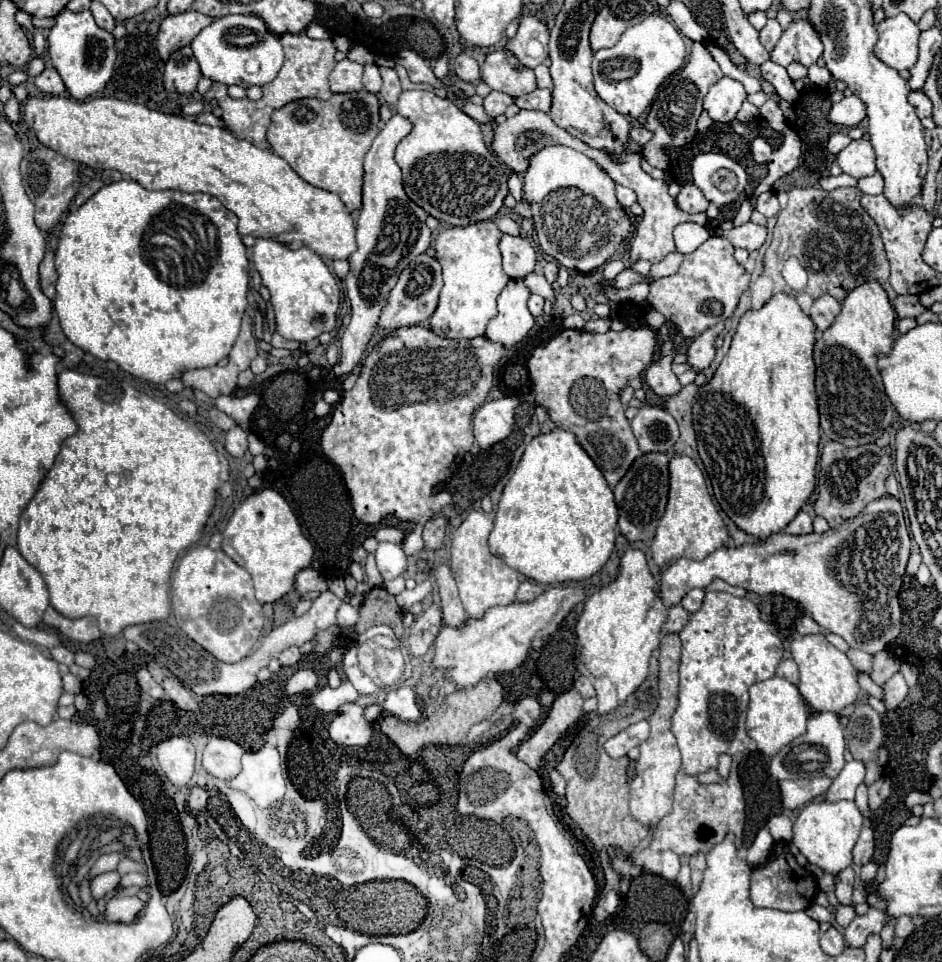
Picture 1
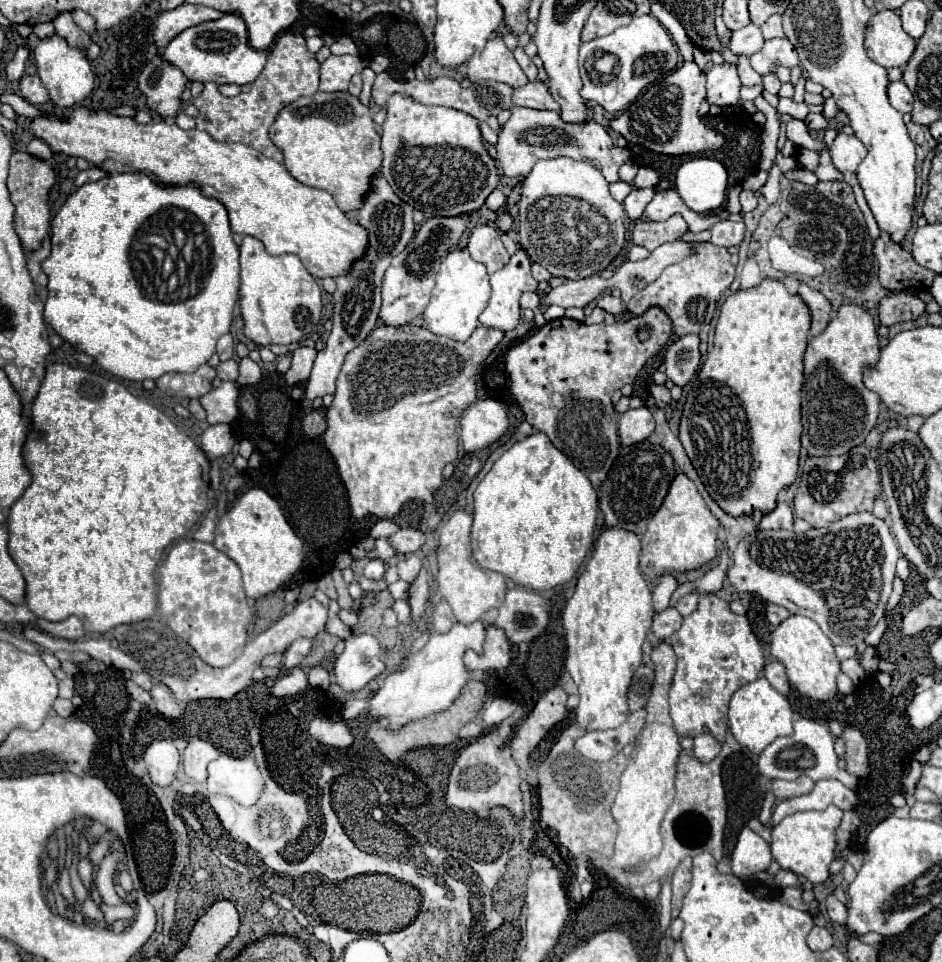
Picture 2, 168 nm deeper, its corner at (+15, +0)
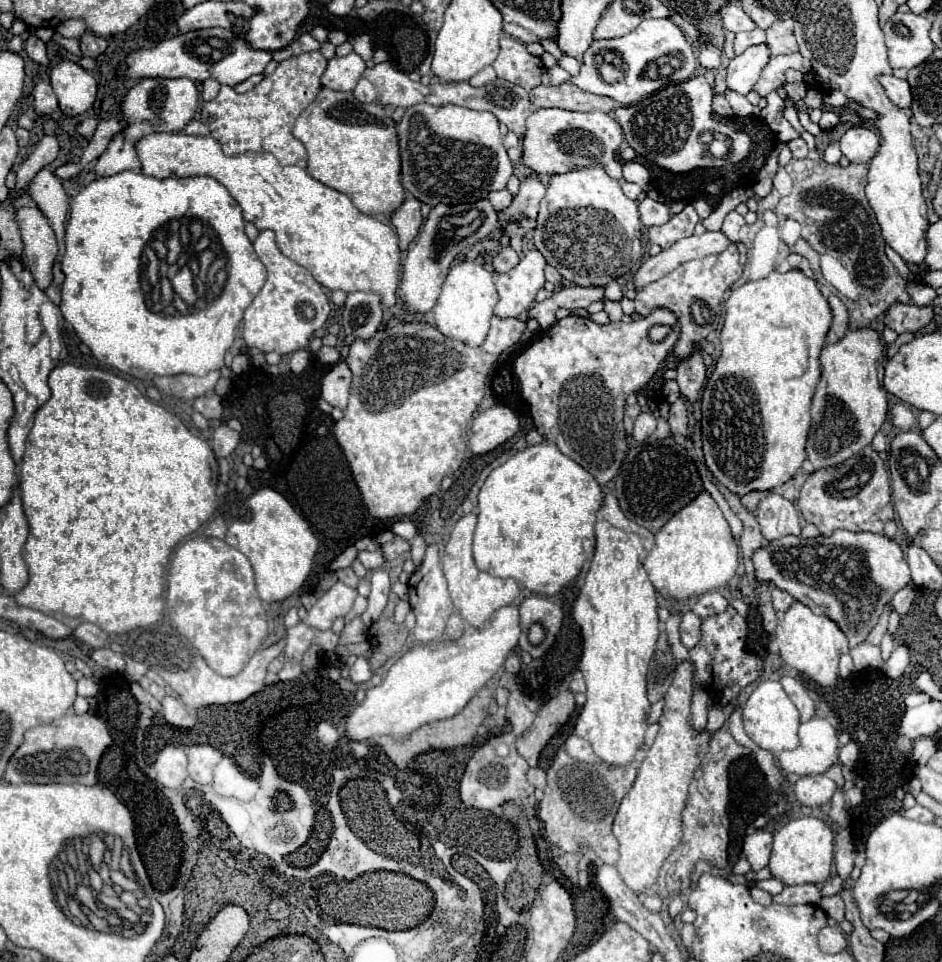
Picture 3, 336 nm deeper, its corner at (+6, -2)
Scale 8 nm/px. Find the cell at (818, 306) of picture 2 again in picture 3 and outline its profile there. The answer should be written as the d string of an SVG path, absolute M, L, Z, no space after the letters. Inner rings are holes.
M830 296L828 304L832 308L834 318L832 318L832 328L830 328L828 336L826 336L826 344L834 344L848 332L848 324L850 322L848 322L848 310L846 310L844 302L838 296Z

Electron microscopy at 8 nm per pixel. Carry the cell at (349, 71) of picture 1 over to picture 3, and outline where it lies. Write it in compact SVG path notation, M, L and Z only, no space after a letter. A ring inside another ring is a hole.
M348 54L344 58L328 60L326 72L322 74L322 86L332 90L354 90L366 64L358 54Z

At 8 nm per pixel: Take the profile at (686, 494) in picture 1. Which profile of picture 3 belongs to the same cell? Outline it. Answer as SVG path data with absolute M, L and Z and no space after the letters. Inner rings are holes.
M702 492L686 508L674 514L656 534L656 546L644 568L656 592L666 600L686 602L710 590L726 586L738 568L738 546L722 510L708 492Z

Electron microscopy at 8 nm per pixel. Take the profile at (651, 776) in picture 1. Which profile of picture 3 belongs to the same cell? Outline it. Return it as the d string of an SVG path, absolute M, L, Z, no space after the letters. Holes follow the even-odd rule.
M682 662L676 670L674 682L664 696L666 704L660 718L660 732L646 752L646 758L638 770L638 778L630 792L622 798L614 818L612 830L620 844L620 860L616 866L622 880L630 890L634 890L634 894L642 894L642 890L648 890L658 880L658 872L664 860L680 844L682 810L688 800L688 786L692 782L694 770L700 766L710 748L708 730L696 732L690 724L690 700L694 690L692 678L692 664Z

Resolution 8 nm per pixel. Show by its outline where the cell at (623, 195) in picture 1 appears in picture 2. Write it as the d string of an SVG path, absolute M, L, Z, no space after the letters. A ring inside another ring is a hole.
M615 182L609 186L611 188L611 196L617 200L617 202L623 202L625 196L631 192L631 186L627 182Z

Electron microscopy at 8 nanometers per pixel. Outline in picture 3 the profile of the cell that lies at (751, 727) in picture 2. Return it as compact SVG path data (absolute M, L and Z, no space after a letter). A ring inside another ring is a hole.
M764 680L760 682L754 692L748 696L746 704L742 706L742 718L744 718L744 730L746 734L764 750L770 750L774 754L780 754L784 750L790 750L798 746L798 726L800 726L800 714L788 694L784 692L780 682Z

